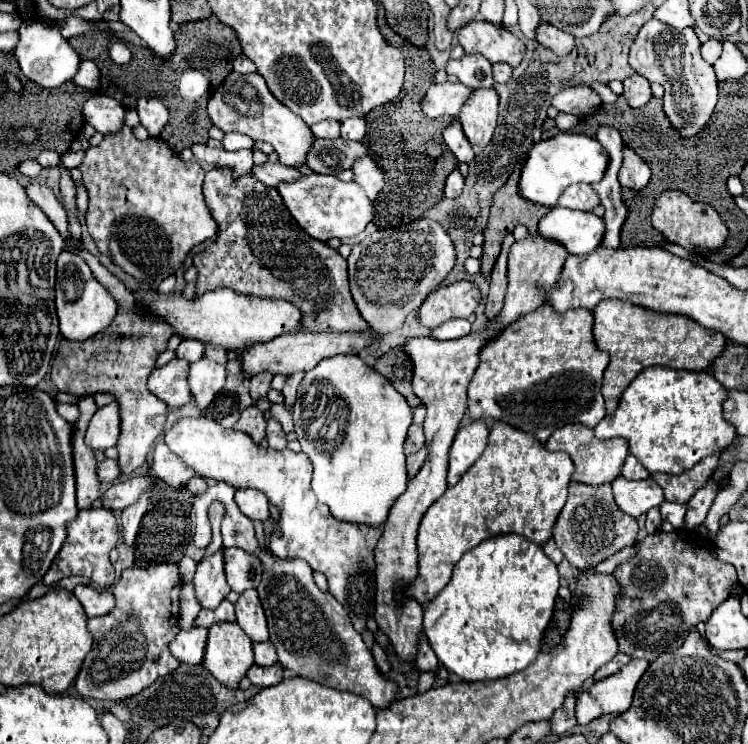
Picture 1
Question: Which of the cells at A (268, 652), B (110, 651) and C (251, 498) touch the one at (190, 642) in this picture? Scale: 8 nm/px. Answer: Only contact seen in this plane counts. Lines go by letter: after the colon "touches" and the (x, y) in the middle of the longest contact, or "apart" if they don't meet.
A: apart
B: touches (169, 650)
C: apart

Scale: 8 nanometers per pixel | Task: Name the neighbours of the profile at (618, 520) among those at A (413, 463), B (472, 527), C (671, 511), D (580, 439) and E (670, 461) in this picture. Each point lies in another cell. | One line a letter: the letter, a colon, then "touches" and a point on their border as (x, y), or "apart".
A: apart
B: touches (561, 508)
C: apart
D: touches (590, 483)
E: apart

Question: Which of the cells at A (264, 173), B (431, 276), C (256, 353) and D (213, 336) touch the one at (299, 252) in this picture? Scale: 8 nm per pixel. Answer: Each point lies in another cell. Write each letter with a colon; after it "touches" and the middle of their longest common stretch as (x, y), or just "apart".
A: touches (261, 181)
B: touches (353, 298)
C: touches (335, 331)
D: touches (258, 297)

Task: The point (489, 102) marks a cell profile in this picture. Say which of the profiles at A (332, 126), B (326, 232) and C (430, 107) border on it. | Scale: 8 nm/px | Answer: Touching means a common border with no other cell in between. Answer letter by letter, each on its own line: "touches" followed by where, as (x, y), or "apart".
A: apart
B: apart
C: touches (464, 101)

